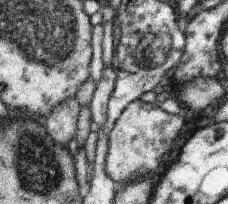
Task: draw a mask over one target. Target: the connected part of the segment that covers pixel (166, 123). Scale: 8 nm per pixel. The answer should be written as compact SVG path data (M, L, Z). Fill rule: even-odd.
M135 100L125 106L125 110L119 114L113 130L107 134L107 160L105 160L105 170L107 176L115 184L127 184L135 182L139 176L153 176L155 168L159 166L159 160L163 158L165 152L169 152L175 136L179 134L183 126L185 114L169 114L165 110L159 110L157 102L145 104L141 100Z

